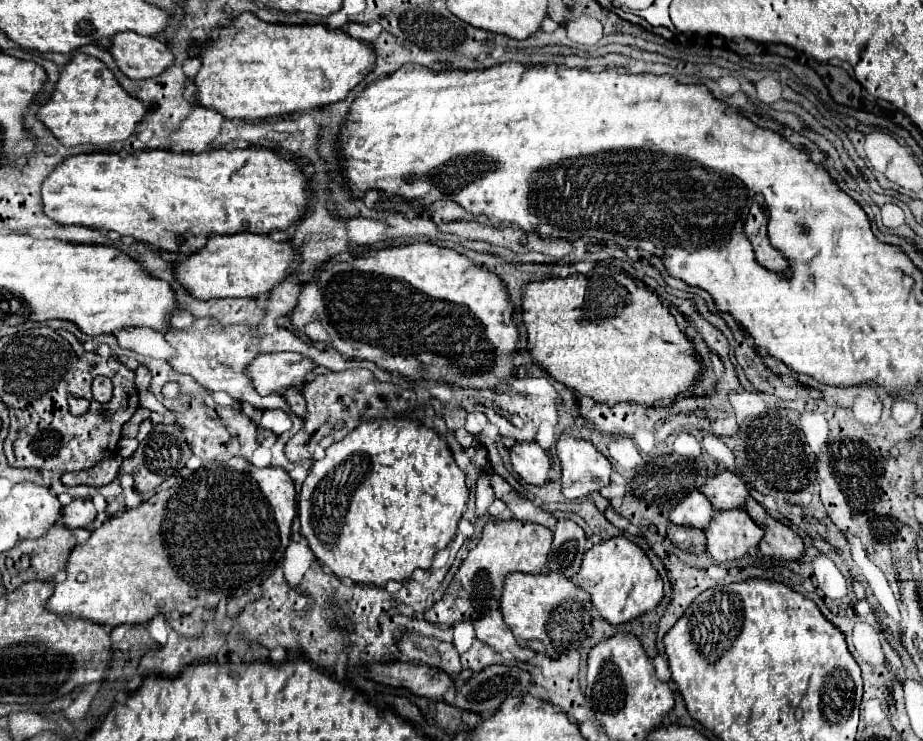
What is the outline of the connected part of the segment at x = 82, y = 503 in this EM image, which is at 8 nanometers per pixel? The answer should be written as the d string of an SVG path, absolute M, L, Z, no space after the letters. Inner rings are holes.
M74 499L70 505L62 509L62 519L68 529L78 529L94 521L96 509L90 499Z

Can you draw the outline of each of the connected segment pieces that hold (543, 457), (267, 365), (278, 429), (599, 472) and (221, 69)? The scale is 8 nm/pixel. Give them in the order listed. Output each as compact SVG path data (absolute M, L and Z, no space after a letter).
M516 443L510 449L512 469L530 485L542 487L548 483L550 457L538 443Z
M264 353L250 365L250 379L260 395L284 393L292 385L306 383L318 365L300 353Z
M274 409L274 411L264 411L262 421L260 421L260 427L270 429L270 431L274 431L276 435L282 435L282 433L290 431L292 421L290 421L290 417L288 417L284 411Z
M562 435L558 441L562 463L562 493L566 499L580 499L610 485L612 463L598 453L590 441Z
M244 13L238 19L232 21L230 27L224 27L218 35L218 41L208 41L206 45L200 47L200 61L202 61L202 69L198 71L194 83L198 85L198 99L204 107L210 107L218 113L222 113L228 119L244 119L244 121L272 121L272 119L284 119L288 115L294 113L304 113L304 111L312 111L316 107L326 107L332 103L342 101L348 91L352 91L358 83L364 81L364 77L376 67L376 53L370 45L350 37L346 31L342 29L330 29L326 25L282 25L282 23L266 23L262 19L258 19L254 13Z

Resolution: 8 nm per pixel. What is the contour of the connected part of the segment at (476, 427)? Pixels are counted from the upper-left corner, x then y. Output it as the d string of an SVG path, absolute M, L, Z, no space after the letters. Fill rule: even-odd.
M478 411L468 413L468 417L466 417L466 431L468 433L478 437L486 425L488 425L488 419L486 419L484 413L478 413Z

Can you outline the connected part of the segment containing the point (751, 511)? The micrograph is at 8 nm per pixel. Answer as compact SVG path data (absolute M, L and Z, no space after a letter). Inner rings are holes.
M752 497L746 503L746 513L764 529L764 537L760 543L762 555L784 559L784 561L794 561L798 563L804 555L804 541L800 539L798 533L794 533L790 527L784 523L772 519Z

